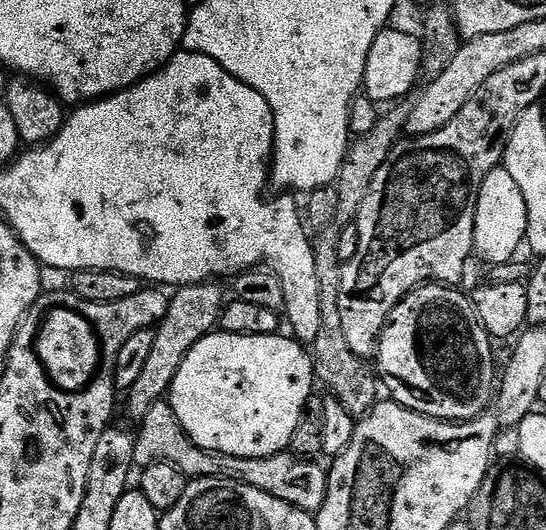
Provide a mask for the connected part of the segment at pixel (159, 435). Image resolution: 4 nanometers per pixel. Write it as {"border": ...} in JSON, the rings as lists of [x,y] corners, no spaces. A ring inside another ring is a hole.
{"border":[[[162,399],[154,401],[152,405],[144,410],[145,418],[141,421],[141,430],[135,433],[135,455],[133,456],[133,464],[137,467],[154,465],[155,463],[171,463],[175,467],[179,467],[179,471],[183,471],[186,477],[196,479],[198,477],[222,477],[223,479],[231,479],[238,481],[244,485],[255,487],[259,491],[267,491],[271,495],[275,495],[275,499],[283,499],[283,503],[291,503],[295,507],[299,507],[304,513],[316,514],[318,509],[325,506],[325,500],[329,498],[329,475],[323,468],[317,466],[318,462],[313,459],[298,457],[292,451],[284,453],[276,453],[270,457],[232,457],[231,455],[223,455],[222,453],[212,453],[203,447],[199,447],[187,435],[187,431],[179,423],[179,419],[175,415],[175,411],[169,405],[168,400]]]}

